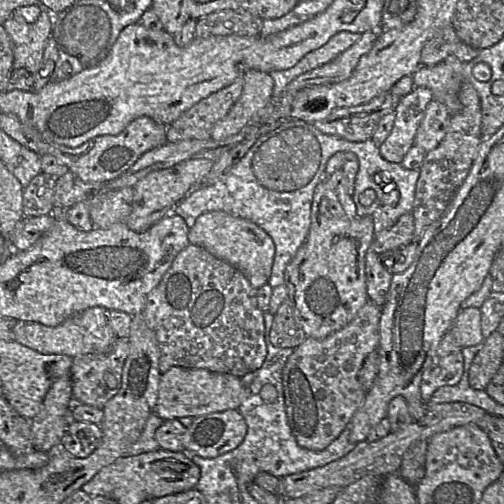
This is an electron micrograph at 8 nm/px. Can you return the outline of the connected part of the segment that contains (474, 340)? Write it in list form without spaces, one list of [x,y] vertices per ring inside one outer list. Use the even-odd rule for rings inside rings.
[[[479,308],[461,309],[450,328],[450,332],[461,349],[482,344],[485,337],[481,330]]]

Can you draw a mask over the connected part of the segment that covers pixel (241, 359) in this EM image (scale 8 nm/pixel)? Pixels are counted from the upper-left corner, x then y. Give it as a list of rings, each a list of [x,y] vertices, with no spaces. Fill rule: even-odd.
[[[193,244],[184,248],[159,284],[148,294],[141,312],[147,326],[156,334],[160,349],[160,374],[176,366],[237,377],[260,369],[266,360],[268,348],[264,310],[258,306],[256,290],[244,274],[230,263]]]

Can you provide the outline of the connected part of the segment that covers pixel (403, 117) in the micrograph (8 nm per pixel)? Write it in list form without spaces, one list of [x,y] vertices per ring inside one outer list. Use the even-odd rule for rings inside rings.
[[[413,87],[406,95],[402,96],[394,110],[394,125],[386,140],[379,146],[383,158],[389,162],[400,163],[409,149],[415,144],[415,136],[423,119],[426,107],[432,100],[431,91],[425,87]]]

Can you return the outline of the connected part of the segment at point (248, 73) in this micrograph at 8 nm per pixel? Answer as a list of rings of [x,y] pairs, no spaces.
[[[246,69],[240,97],[229,112],[214,124],[210,138],[219,141],[240,132],[258,111],[269,104],[273,87],[274,81],[269,73]]]

